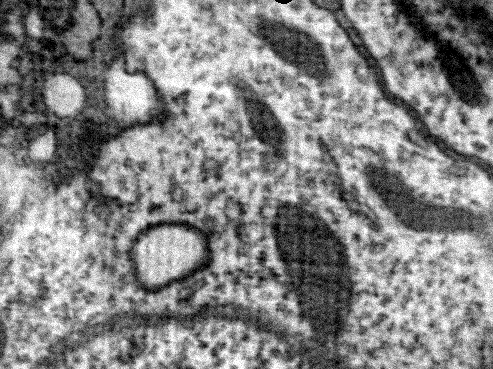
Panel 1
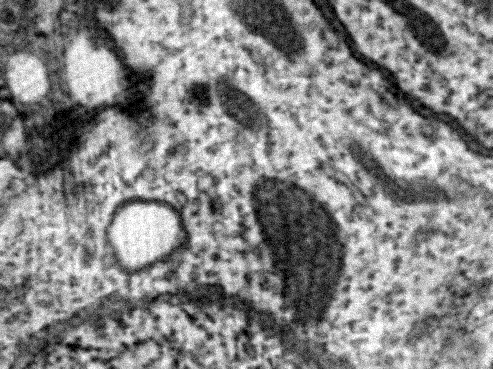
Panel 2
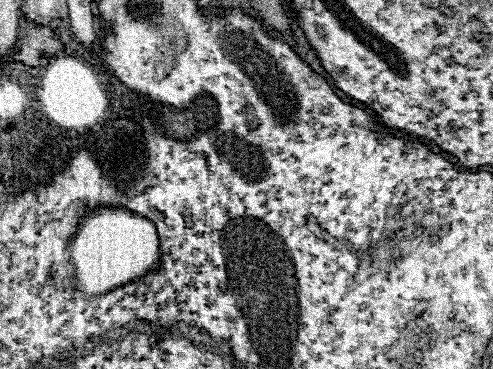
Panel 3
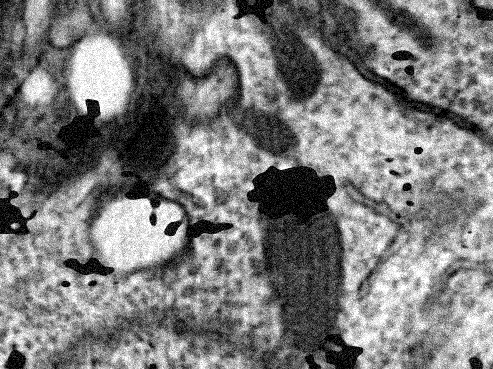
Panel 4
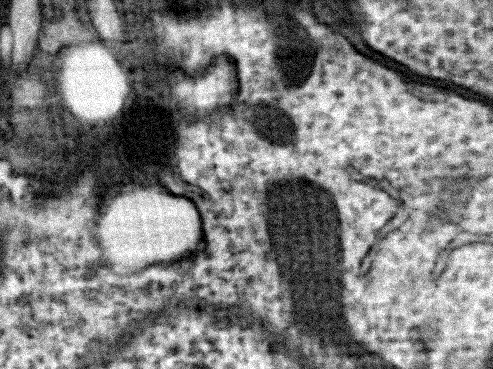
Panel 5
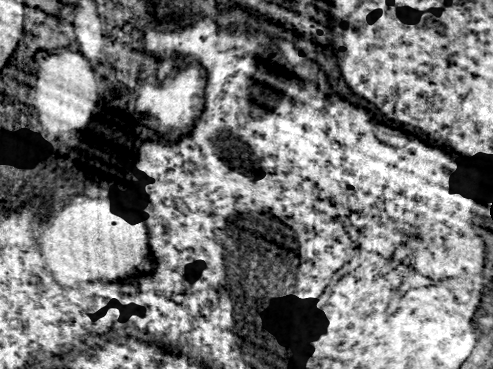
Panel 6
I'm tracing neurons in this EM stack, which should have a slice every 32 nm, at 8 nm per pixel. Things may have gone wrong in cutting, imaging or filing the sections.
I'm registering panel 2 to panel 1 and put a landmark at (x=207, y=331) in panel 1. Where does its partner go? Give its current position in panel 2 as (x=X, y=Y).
(x=194, y=305)

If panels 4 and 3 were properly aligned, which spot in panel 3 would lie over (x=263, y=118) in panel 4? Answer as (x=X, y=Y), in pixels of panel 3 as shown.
(x=244, y=148)

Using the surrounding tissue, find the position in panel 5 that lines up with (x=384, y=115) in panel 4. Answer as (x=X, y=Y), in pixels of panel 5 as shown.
(x=385, y=93)

